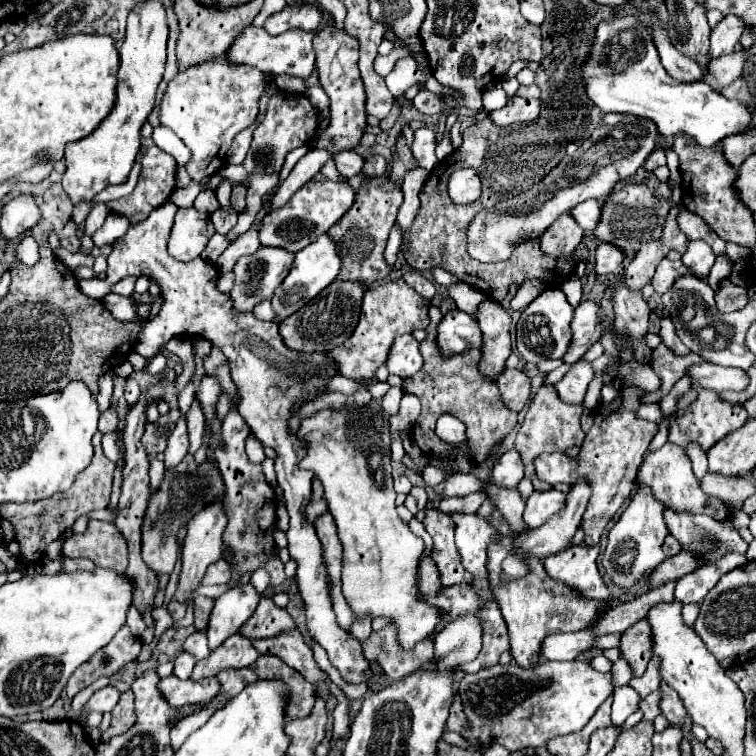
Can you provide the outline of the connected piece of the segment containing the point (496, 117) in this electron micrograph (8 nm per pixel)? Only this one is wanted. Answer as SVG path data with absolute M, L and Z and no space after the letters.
M514 96L504 108L490 112L490 120L496 126L508 126L516 122L530 122L538 118L538 112L540 112L540 100L526 100Z

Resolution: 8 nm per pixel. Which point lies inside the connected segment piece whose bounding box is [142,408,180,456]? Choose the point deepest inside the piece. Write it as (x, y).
(154, 439)

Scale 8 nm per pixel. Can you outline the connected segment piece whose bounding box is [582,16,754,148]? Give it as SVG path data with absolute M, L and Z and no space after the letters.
M616 16L598 24L592 54L582 66L582 74L586 80L586 94L600 110L648 118L666 138L684 134L696 144L712 148L728 136L754 128L752 112L746 104L724 98L704 80L680 82L670 78L660 64L648 28L634 16Z

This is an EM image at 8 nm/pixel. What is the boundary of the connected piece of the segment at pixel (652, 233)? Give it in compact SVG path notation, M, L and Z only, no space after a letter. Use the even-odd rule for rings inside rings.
M624 182L620 190L618 188L612 190L612 194L606 200L598 202L602 204L602 212L600 212L600 222L594 228L594 238L618 246L624 252L624 256L634 258L642 244L662 238L662 228L670 212L670 202L668 198L654 194L646 184Z

